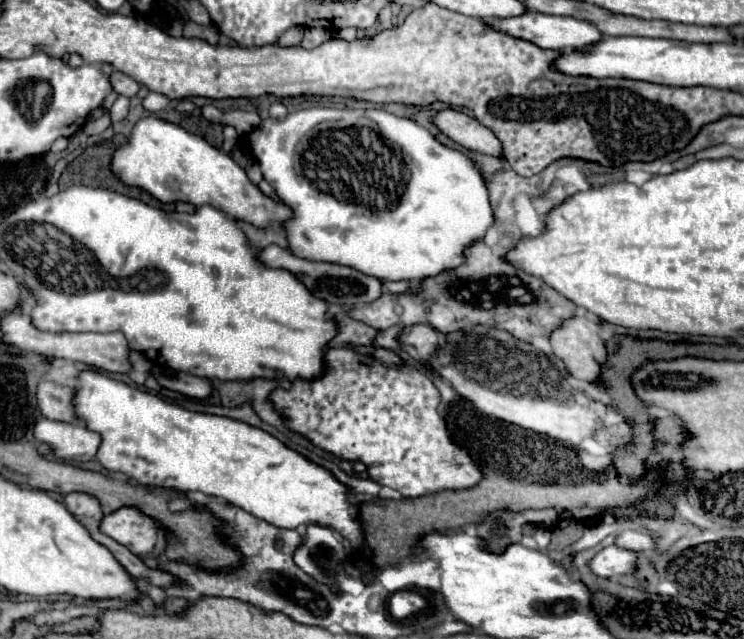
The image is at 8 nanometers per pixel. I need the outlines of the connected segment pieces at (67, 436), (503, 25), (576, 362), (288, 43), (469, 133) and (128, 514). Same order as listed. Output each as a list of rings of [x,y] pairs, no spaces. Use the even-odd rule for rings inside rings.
[[[41,419],[35,425],[35,439],[49,443],[53,447],[53,455],[65,461],[91,461],[99,451],[99,433],[83,427],[69,425],[51,419]]]
[[[525,13],[521,17],[509,17],[509,19],[493,19],[489,21],[495,29],[501,29],[513,37],[527,39],[539,47],[547,49],[557,49],[557,51],[571,51],[571,49],[585,49],[591,45],[597,45],[603,39],[603,33],[595,29],[589,21],[579,21],[575,17],[555,17],[555,15],[545,15],[545,13]]]
[[[581,313],[571,317],[569,321],[565,321],[559,329],[553,331],[551,335],[551,345],[555,349],[555,355],[559,359],[563,359],[563,363],[567,365],[569,373],[591,385],[593,389],[607,393],[607,385],[603,385],[603,381],[599,381],[599,373],[603,373],[603,361],[607,361],[607,347],[605,341],[599,337],[599,331],[603,327],[603,321],[599,317],[595,317],[593,313]]]
[[[291,27],[289,31],[285,31],[279,39],[279,45],[281,47],[295,47],[299,45],[299,41],[303,39],[303,29],[301,27]]]
[[[445,109],[445,111],[441,111],[441,113],[437,113],[433,117],[433,123],[449,139],[463,145],[465,149],[479,151],[479,153],[503,159],[501,141],[485,125],[481,125],[477,119],[473,119],[473,117],[469,117],[469,115],[461,113],[461,111]]]
[[[117,509],[115,513],[103,515],[99,531],[145,559],[157,559],[167,549],[159,525],[151,517],[135,513],[135,509]]]

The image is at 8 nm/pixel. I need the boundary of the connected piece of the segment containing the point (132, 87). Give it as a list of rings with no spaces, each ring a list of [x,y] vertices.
[[[119,71],[111,73],[111,85],[113,85],[113,91],[117,91],[119,95],[125,95],[125,97],[135,97],[139,91],[139,83]]]

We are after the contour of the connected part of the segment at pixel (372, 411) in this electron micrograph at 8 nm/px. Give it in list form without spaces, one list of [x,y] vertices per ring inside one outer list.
[[[347,347],[329,349],[325,353],[325,363],[327,371],[319,379],[297,379],[289,391],[275,389],[271,393],[271,401],[283,413],[287,427],[309,437],[313,445],[341,459],[363,461],[373,481],[397,489],[403,497],[471,489],[483,481],[483,471],[475,463],[473,455],[453,441],[445,419],[437,413],[441,395],[425,371],[409,365],[403,365],[403,369],[391,369],[369,355],[361,355]]]

